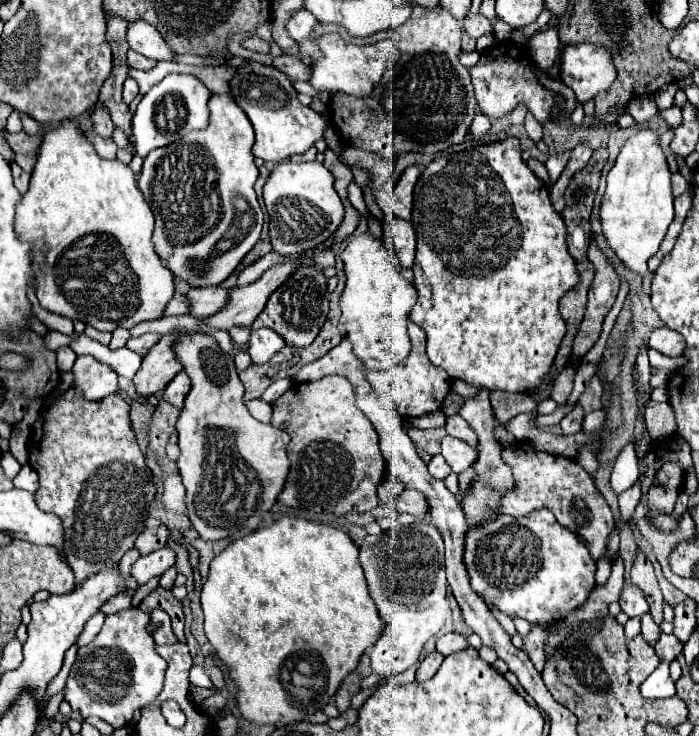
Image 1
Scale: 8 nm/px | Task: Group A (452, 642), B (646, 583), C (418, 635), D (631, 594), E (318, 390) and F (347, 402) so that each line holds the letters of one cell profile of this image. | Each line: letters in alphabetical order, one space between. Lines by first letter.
A
B
C
D
E F

